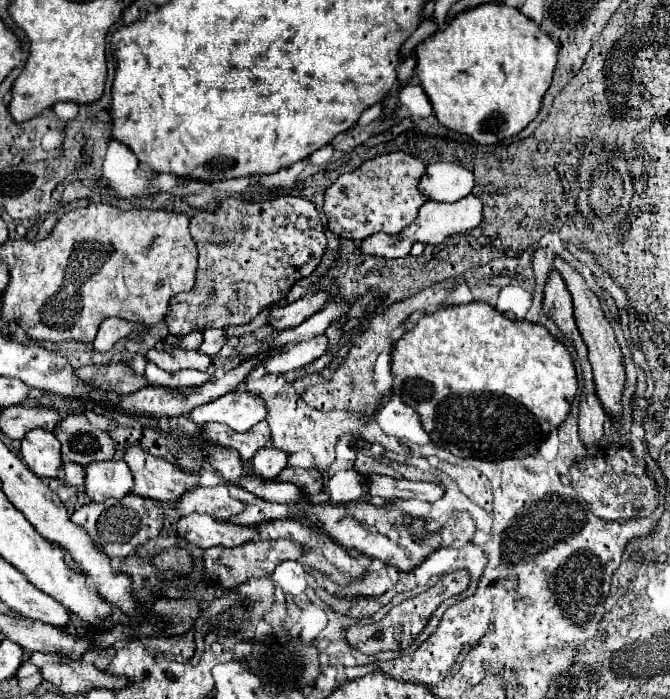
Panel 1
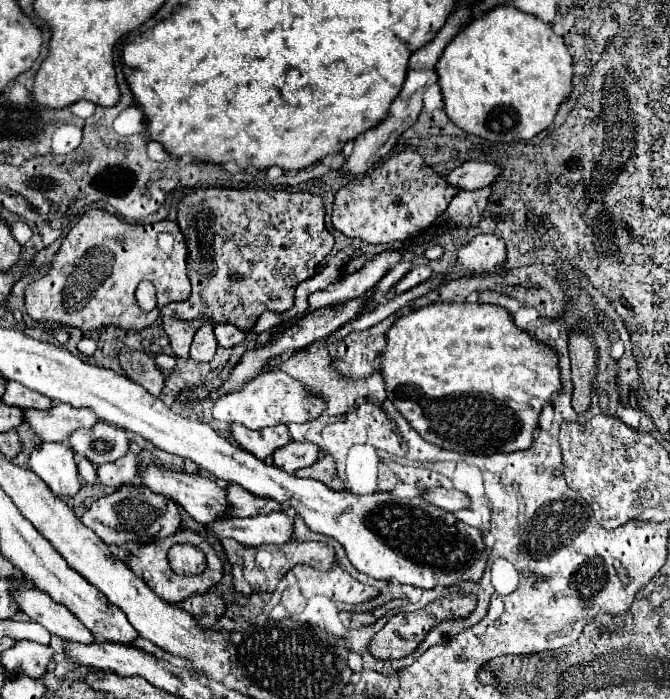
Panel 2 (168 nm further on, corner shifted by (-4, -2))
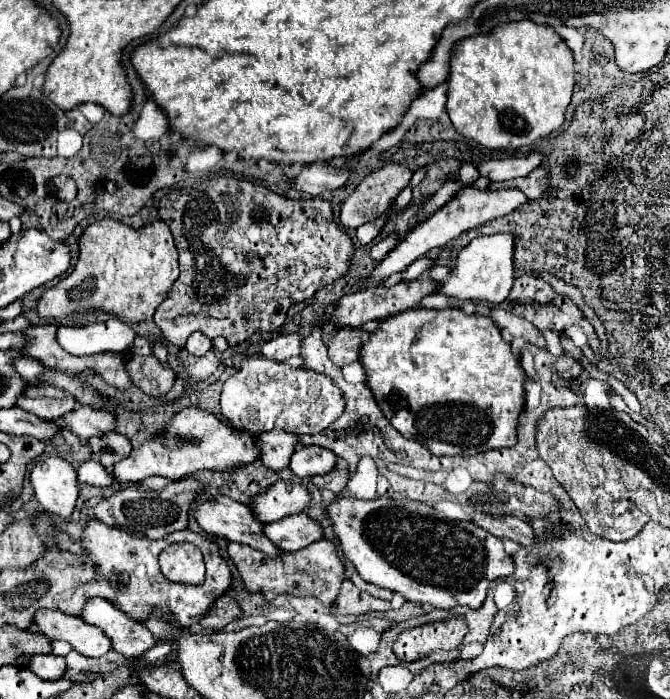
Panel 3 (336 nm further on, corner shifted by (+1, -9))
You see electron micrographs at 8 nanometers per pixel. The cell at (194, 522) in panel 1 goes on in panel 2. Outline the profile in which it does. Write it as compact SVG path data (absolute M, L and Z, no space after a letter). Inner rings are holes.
M270 512L254 518L230 518L216 520L208 530L222 538L236 538L244 546L284 544L292 540L294 520L286 512Z

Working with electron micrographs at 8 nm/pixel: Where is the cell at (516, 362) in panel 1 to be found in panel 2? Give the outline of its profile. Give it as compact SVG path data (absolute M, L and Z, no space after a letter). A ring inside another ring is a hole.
M442 302L396 318L386 332L380 374L386 382L388 400L426 442L478 456L530 448L540 410L560 392L556 352L522 332L502 306L492 304Z

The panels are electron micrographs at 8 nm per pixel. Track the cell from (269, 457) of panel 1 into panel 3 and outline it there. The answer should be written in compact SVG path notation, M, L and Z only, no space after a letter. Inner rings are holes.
M311 445L311 447L299 447L289 461L289 469L297 477L315 477L325 475L335 467L335 455L323 447Z

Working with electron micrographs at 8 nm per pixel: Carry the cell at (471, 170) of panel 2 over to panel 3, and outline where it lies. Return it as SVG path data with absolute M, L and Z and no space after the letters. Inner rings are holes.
M531 153L529 157L509 157L509 159L499 159L499 161L485 161L477 167L477 171L481 177L487 177L491 181L507 181L507 179L529 175L535 167L539 167L541 159L543 159L541 153Z

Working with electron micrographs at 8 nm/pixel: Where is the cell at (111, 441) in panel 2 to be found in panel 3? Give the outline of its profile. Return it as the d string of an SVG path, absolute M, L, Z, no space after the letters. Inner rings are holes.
M109 431L105 435L99 435L99 437L91 437L87 441L91 453L95 455L95 459L99 459L99 463L111 471L111 467L125 459L129 453L131 453L131 443L125 435L119 435L115 431Z

